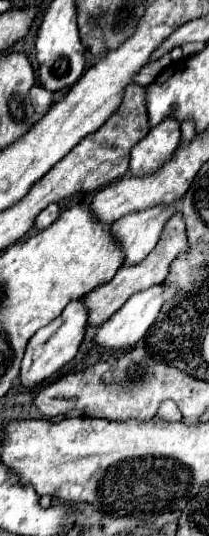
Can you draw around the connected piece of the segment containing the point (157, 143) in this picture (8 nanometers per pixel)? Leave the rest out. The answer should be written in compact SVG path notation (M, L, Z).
M165 117L139 143L135 143L131 151L131 173L147 175L151 171L157 171L175 153L179 139L179 123L173 117Z

